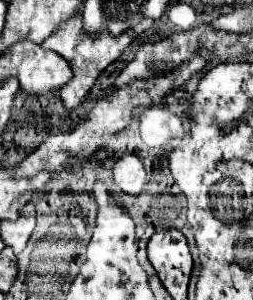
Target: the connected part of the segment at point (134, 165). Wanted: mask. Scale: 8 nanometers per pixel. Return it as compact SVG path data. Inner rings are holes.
M133 153L121 155L115 163L113 173L115 173L115 183L123 193L129 193L129 195L141 193L147 173L145 173L143 161L137 155L133 155Z

